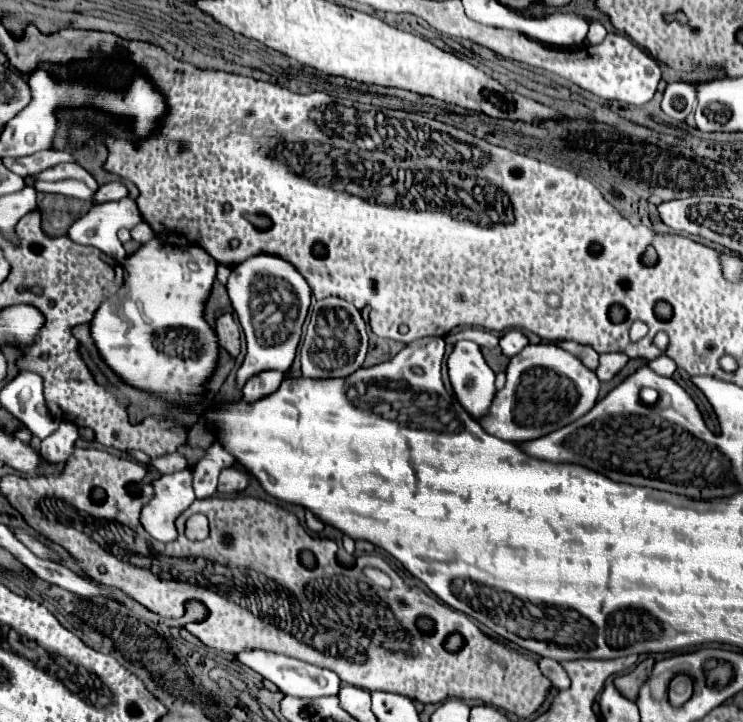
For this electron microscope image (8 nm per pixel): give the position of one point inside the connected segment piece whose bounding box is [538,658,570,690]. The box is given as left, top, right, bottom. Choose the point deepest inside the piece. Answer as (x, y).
(551, 668)

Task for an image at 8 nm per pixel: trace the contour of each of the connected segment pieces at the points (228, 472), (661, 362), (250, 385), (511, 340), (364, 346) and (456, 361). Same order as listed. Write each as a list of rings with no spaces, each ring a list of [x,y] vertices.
[[[237,467],[225,468],[218,478],[217,491],[225,494],[235,494],[246,489],[248,476]]]
[[[666,354],[650,360],[648,366],[650,366],[656,374],[660,374],[660,376],[672,376],[672,374],[676,372],[676,362],[674,362],[672,358],[668,358]]]
[[[264,370],[264,372],[254,374],[252,378],[248,378],[248,382],[242,388],[244,400],[252,402],[252,400],[272,394],[280,386],[282,378],[284,378],[284,372],[280,372],[280,370]]]
[[[510,330],[500,338],[500,348],[506,356],[518,354],[528,344],[528,338],[520,330]]]
[[[342,298],[316,300],[312,306],[312,320],[300,350],[302,374],[308,378],[344,378],[356,372],[368,350],[366,322],[360,310]]]
[[[468,340],[456,342],[452,354],[448,356],[448,374],[450,374],[450,382],[452,382],[452,388],[454,388],[458,402],[464,406],[464,410],[468,414],[472,414],[474,420],[482,420],[490,412],[494,394],[496,394],[496,388],[494,388],[496,374],[486,364],[486,360],[480,352],[480,346],[474,342],[468,342]]]

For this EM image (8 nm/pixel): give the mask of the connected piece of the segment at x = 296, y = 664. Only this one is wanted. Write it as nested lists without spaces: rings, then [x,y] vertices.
[[[278,654],[278,678],[274,684],[282,694],[296,698],[320,698],[336,696],[340,692],[340,678],[320,666]]]

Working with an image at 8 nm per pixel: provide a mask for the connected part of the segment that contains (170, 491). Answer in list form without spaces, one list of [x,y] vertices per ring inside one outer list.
[[[190,470],[160,476],[154,480],[154,498],[142,510],[144,530],[158,542],[174,542],[178,530],[174,520],[196,500]]]

